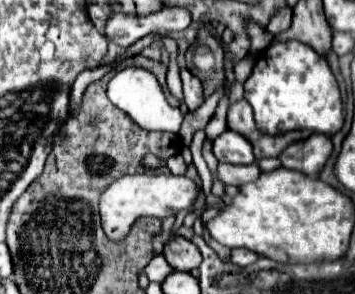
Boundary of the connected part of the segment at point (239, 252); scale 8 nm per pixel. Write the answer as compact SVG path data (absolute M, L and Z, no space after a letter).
M233 249L231 251L231 261L239 267L247 267L247 265L255 263L255 259L257 259L257 255L249 249Z

